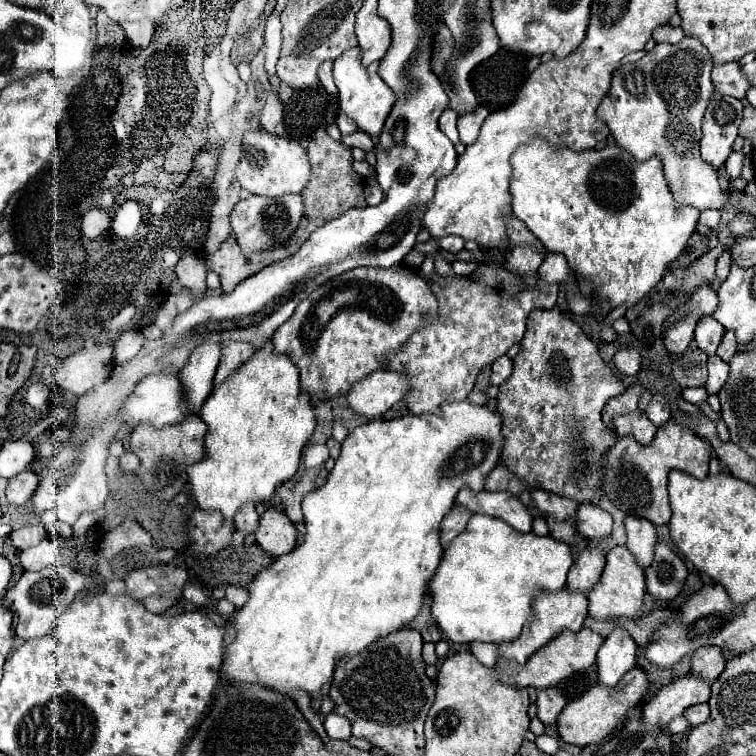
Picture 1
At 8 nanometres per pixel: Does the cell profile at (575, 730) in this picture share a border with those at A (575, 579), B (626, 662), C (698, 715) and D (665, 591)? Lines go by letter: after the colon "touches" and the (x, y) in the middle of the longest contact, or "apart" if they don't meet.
A: apart
B: touches (618, 680)
C: apart
D: apart

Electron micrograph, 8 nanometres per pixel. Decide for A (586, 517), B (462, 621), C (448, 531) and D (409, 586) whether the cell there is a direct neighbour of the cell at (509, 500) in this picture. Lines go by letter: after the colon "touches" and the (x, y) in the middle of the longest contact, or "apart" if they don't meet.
A: apart
B: touches (504, 521)
C: touches (465, 506)
D: touches (469, 488)

